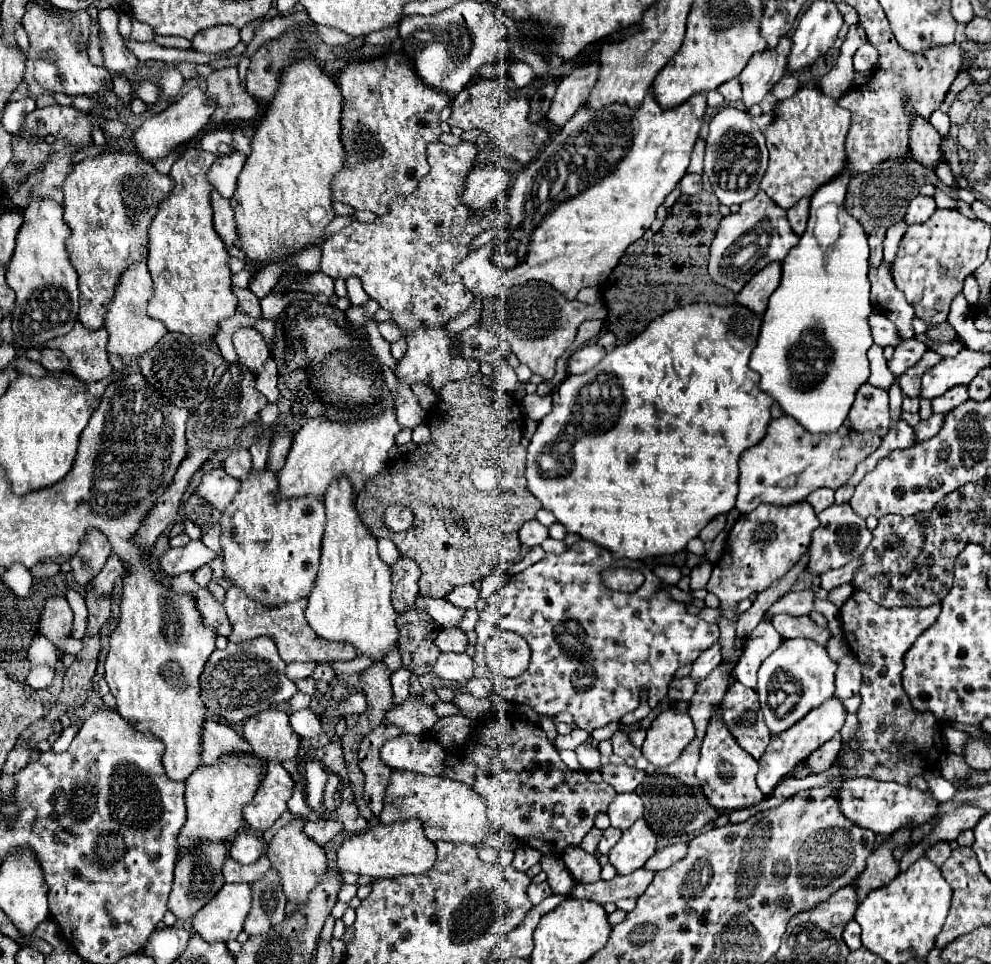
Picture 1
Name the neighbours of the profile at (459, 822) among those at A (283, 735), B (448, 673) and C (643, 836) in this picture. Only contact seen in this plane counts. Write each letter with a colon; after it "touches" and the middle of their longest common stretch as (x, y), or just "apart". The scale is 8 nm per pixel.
A: apart
B: apart
C: apart

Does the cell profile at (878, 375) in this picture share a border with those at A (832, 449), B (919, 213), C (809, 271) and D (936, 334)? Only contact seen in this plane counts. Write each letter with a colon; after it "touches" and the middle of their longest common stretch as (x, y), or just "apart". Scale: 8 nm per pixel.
A: apart
B: apart
C: touches (868, 362)
D: apart

